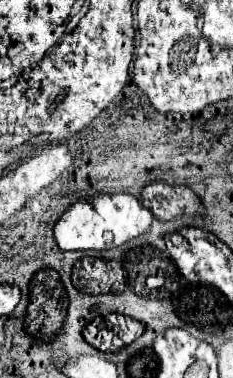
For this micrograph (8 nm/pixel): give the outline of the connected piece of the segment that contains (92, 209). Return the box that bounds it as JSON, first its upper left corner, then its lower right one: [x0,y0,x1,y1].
[54,195,152,251]

